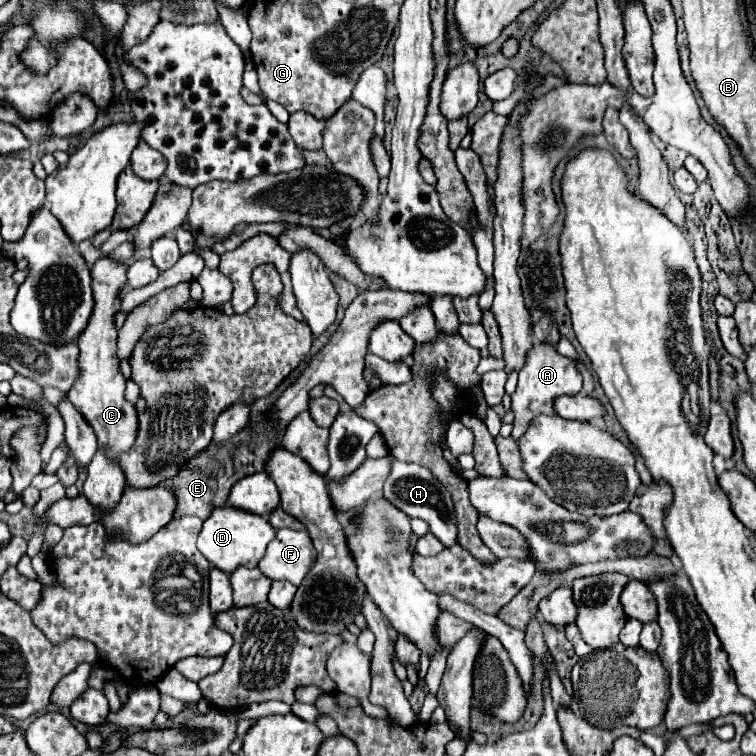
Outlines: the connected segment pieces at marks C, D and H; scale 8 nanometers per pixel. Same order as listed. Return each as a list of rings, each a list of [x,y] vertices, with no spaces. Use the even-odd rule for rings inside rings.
[[[102,258],[92,266],[92,290],[96,304],[86,330],[78,338],[80,376],[68,392],[68,400],[94,428],[94,434],[98,438],[98,448],[102,448],[106,456],[110,456],[110,460],[118,460],[122,452],[128,452],[138,436],[138,412],[134,404],[124,398],[126,380],[120,372],[120,360],[118,356],[114,356],[116,336],[118,336],[114,328],[114,302],[124,286],[126,286],[126,264]]]
[[[222,506],[222,508],[216,508],[204,522],[202,532],[198,536],[198,550],[212,566],[224,570],[226,574],[232,574],[238,564],[246,568],[258,566],[260,558],[264,556],[274,536],[276,536],[276,530],[270,526],[270,522],[264,516],[252,514],[234,506]]]
[[[394,460],[392,472],[384,484],[384,498],[390,500],[390,504],[394,504],[398,510],[406,512],[406,516],[426,520],[430,524],[430,532],[444,546],[456,544],[456,518],[454,518],[454,506],[452,506],[450,494],[438,480],[434,480],[428,468]]]

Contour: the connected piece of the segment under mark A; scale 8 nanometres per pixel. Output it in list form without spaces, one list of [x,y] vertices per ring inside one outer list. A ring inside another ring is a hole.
[[[534,344],[530,350],[524,368],[518,374],[518,388],[512,394],[512,412],[514,412],[514,430],[512,438],[522,438],[526,428],[530,426],[530,420],[534,416],[546,414],[546,416],[556,416],[554,412],[554,400],[556,396],[574,396],[582,390],[582,376],[576,370],[574,362],[562,354],[556,352],[554,346],[548,344]]]

